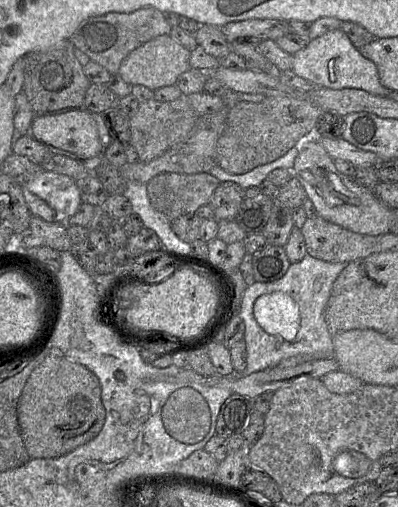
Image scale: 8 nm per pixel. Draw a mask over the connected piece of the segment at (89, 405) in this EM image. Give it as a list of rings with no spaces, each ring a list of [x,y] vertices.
[[[48,355],[45,360],[41,364],[39,364],[28,377],[22,390],[21,396],[18,400],[17,417],[21,430],[21,436],[30,458],[54,458],[67,454],[78,446],[83,445],[94,439],[99,434],[104,425],[106,410],[102,403],[100,381],[93,372],[88,370],[83,365],[71,362],[63,355]]]

